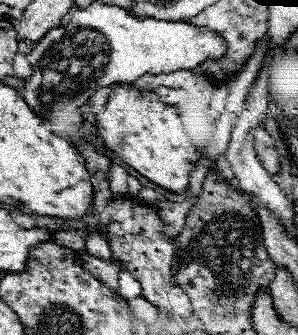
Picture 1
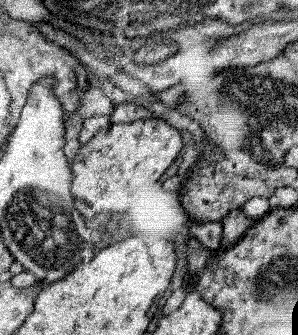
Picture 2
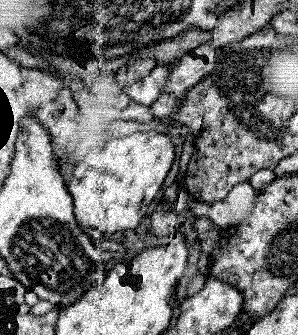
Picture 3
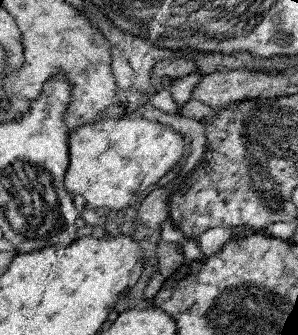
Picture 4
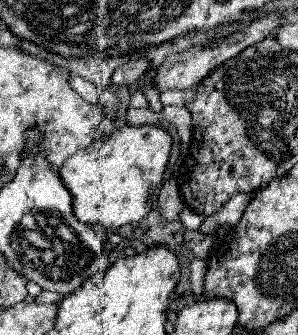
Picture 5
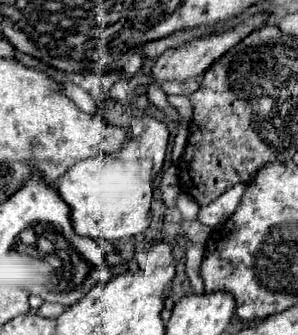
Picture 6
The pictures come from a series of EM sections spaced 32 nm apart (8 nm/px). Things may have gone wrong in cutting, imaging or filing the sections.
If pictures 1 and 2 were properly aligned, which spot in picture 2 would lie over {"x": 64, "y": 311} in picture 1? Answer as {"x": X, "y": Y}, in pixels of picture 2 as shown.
{"x": 269, "y": 276}

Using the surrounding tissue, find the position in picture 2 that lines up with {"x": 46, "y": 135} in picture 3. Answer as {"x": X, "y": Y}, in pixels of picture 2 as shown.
{"x": 55, "y": 109}

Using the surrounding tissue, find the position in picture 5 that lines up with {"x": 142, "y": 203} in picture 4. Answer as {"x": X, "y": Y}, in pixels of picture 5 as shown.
{"x": 156, "y": 203}

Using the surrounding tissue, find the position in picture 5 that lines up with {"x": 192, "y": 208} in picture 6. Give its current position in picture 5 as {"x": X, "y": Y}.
{"x": 193, "y": 219}

